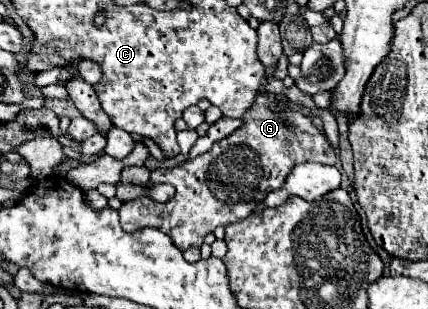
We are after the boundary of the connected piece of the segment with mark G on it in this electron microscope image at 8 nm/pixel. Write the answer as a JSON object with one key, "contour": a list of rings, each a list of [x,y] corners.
{"contour":[[[261,93],[257,103],[253,103],[253,111],[243,115],[243,121],[245,123],[235,133],[217,141],[207,153],[179,167],[153,171],[149,185],[169,183],[175,187],[175,197],[167,203],[157,203],[147,195],[125,201],[119,209],[121,227],[125,231],[157,227],[167,233],[181,251],[187,251],[193,245],[201,245],[203,237],[215,231],[215,227],[227,227],[249,217],[253,207],[261,203],[269,191],[277,191],[285,185],[295,165],[307,161],[335,165],[337,155],[333,147],[311,119],[275,103],[273,95]]]}

